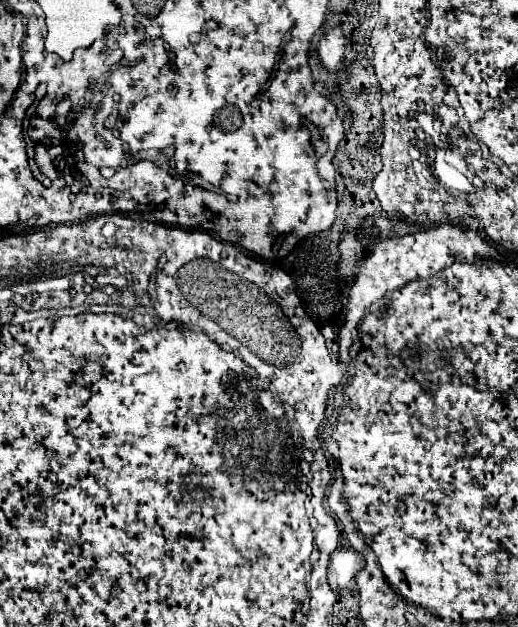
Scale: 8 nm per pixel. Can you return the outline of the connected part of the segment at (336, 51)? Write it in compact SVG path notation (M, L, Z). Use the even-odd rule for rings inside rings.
M341 29L329 31L321 41L319 41L319 61L329 69L329 71L339 71L343 67L343 53L345 53L347 39L343 37Z

